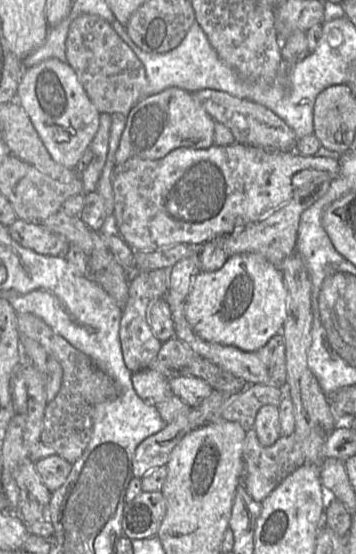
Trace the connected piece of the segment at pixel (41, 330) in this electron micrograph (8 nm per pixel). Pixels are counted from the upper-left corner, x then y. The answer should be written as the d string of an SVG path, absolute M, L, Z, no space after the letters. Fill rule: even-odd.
M18 313L17 325L21 348L23 348L23 339L33 339L40 343L61 366L61 387L45 409L41 441L53 448L58 456L74 463L83 454L91 439L95 406L117 398L119 386L110 376L100 370L90 357L55 333L40 317L31 313Z

